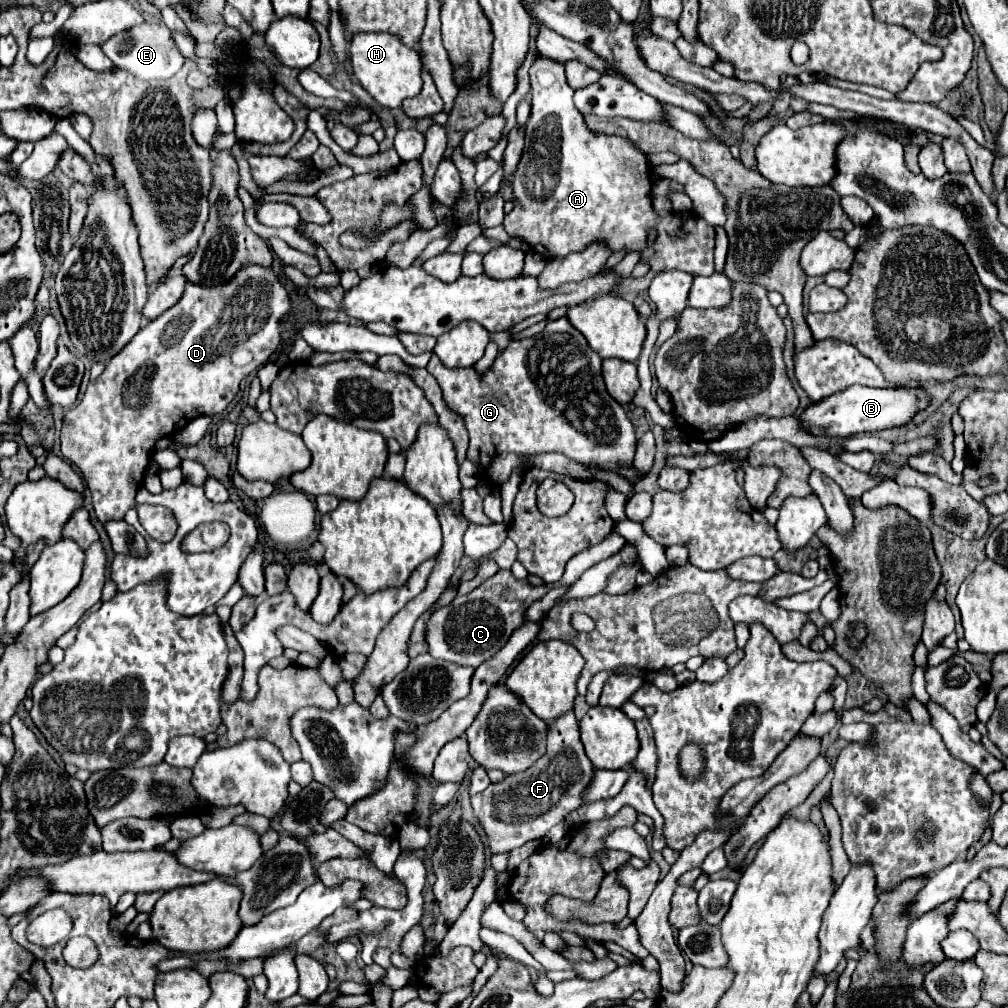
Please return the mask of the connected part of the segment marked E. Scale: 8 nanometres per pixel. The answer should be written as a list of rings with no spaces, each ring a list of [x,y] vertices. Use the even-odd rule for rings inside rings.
[[[144,22],[128,32],[120,32],[106,40],[102,46],[104,54],[126,72],[132,72],[138,80],[168,80],[184,66],[184,56],[178,52],[170,30],[164,22]]]

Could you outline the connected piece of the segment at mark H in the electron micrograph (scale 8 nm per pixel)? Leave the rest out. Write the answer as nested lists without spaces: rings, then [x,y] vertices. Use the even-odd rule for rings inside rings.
[[[354,34],[350,40],[350,60],[354,78],[384,108],[398,108],[404,98],[416,96],[422,88],[420,56],[392,34]]]

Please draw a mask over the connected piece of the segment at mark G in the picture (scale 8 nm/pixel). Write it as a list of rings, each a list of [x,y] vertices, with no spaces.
[[[562,316],[554,322],[548,322],[540,334],[510,342],[484,376],[478,376],[474,368],[448,368],[436,354],[432,355],[426,369],[440,384],[446,404],[464,416],[464,424],[470,432],[468,458],[478,468],[480,480],[488,480],[492,486],[500,486],[506,482],[514,468],[524,468],[520,456],[542,452],[558,452],[580,464],[612,472],[632,464],[637,443],[634,426],[628,420],[624,408],[606,392],[600,364],[602,358]]]

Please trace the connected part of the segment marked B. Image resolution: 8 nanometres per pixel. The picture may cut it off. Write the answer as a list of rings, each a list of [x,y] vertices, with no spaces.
[[[852,386],[834,396],[824,398],[808,406],[800,420],[806,430],[818,434],[822,430],[826,436],[846,438],[850,434],[862,432],[882,432],[888,428],[906,426],[918,412],[926,410],[932,404],[932,396],[922,388],[868,388],[868,386]]]

